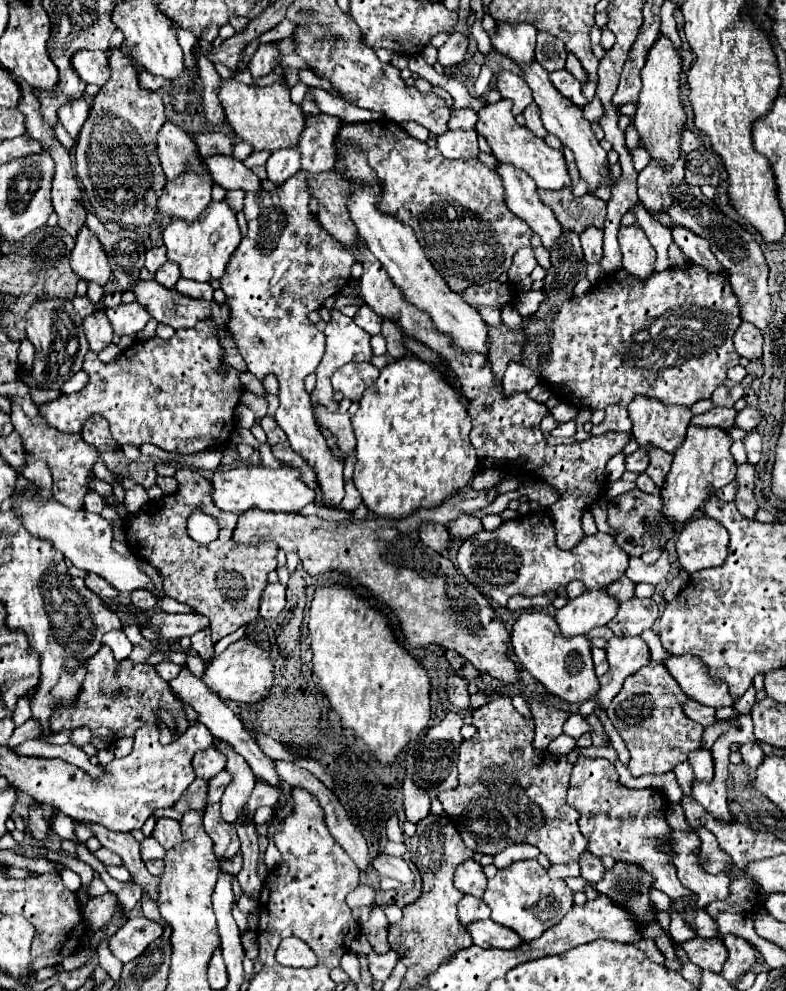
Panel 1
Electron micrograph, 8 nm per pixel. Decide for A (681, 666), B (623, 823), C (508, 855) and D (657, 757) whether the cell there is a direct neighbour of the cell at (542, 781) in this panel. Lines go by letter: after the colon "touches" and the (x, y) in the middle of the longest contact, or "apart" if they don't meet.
A: apart
B: touches (576, 810)
C: touches (519, 843)
D: apart

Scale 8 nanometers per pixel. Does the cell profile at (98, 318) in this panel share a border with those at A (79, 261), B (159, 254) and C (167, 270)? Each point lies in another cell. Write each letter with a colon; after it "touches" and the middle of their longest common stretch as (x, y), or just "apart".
A: apart
B: apart
C: apart

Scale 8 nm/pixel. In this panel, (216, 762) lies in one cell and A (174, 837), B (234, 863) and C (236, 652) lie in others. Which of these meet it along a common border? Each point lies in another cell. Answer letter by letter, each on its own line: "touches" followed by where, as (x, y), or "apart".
A: apart
B: apart
C: apart

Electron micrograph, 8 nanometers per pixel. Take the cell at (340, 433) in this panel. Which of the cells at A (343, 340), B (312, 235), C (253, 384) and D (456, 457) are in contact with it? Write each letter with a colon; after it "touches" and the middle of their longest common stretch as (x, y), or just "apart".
A: touches (326, 406)
B: touches (315, 418)
C: apart
D: touches (353, 433)

